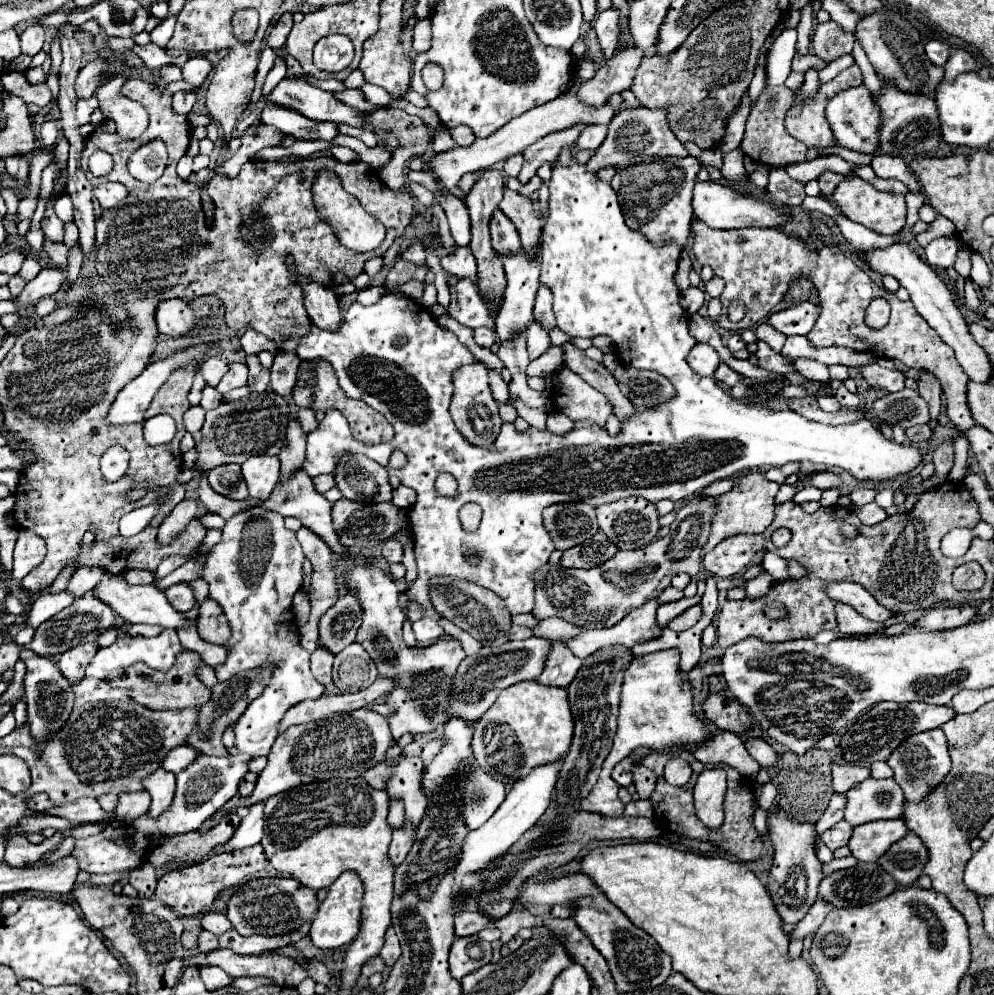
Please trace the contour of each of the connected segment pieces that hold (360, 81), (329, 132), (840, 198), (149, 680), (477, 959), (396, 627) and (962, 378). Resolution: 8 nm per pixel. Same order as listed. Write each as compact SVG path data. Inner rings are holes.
M353 69L351 75L345 79L347 89L361 89L363 85L365 85L365 77L363 77L363 73L359 69Z
M265 101L261 119L265 125L273 125L279 131L293 135L295 139L333 139L337 135L337 125L329 121L309 121L305 115L293 109L281 109L281 105L269 105Z
M849 175L845 177L837 189L833 191L833 199L837 201L837 205L841 207L843 215L855 223L861 223L881 235L893 235L899 233L905 225L905 215L907 215L907 207L905 207L905 195L893 195L893 193L883 193L877 191L871 183L863 181L857 175Z
M183 651L175 665L167 671L167 673L161 673L161 671L155 671L143 663L137 663L137 665L131 665L129 669L125 671L117 671L117 673L111 673L107 677L107 681L113 685L113 687L125 687L129 691L129 695L143 707L149 707L149 709L185 709L185 707L197 707L201 709L201 705L205 705L205 701L209 701L211 697L211 689L203 685L203 681L197 677L197 669L201 665L201 657L199 653L193 653L193 651Z
M477 935L455 937L451 951L449 951L451 973L457 979L487 965L489 959L491 959L491 943L481 941Z
M357 567L351 573L345 573L343 579L349 591L353 591L359 597L363 607L363 625L359 627L357 641L375 661L379 677L401 677L401 689L393 689L393 693L385 697L385 705L393 709L393 715L387 717L393 737L399 739L405 733L429 735L437 731L441 725L449 721L447 709L449 709L449 689L453 689L453 673L457 673L457 665L461 665L461 661L465 659L459 641L441 639L425 649L415 647L417 643L407 614L408 598L399 591L393 579L379 567ZM401 625L403 625L403 639L407 641L409 647L403 645L399 635L395 635L395 631L401 631Z
M693 219L691 225L693 231L693 253L701 265L709 265L717 277L725 281L723 289L723 313L717 321L723 329L743 329L753 327L759 319L767 317L771 309L781 301L785 295L789 283L795 279L797 273L807 273L807 277L813 281L813 285L819 291L819 305L823 307L819 321L809 331L807 339L815 347L849 347L855 351L869 351L877 357L889 357L899 359L907 367L925 369L941 381L945 387L947 397L947 415L953 421L953 425L959 431L965 431L975 425L973 415L969 413L967 405L967 383L969 377L961 369L961 365L955 359L953 349L937 337L935 329L929 327L929 323L915 311L911 301L899 301L895 293L889 293L887 289L879 289L867 273L863 273L845 253L839 251L839 247L823 247L821 253L813 253L801 243L799 239L785 235L775 229L713 229L705 225L699 219ZM875 297L885 297L891 303L891 321L881 327L873 329L865 325L865 309ZM733 301L745 303L745 317L739 323L733 323L727 317L727 309Z

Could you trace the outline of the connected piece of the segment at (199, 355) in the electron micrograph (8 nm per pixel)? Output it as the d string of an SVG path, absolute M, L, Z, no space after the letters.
M201 341L201 343L197 343L197 345L193 345L193 347L187 347L187 349L181 349L181 351L175 351L173 355L169 355L169 357L165 357L165 359L161 359L161 361L155 361L155 363L151 363L149 367L145 367L145 371L141 373L141 375L137 375L133 381L129 381L121 391L119 391L119 395L117 395L117 399L113 401L113 405L111 405L111 409L109 409L109 413L107 413L107 423L109 425L131 425L131 423L141 423L143 421L143 415L145 415L145 411L147 411L147 407L149 407L149 403L153 401L153 397L155 397L155 393L161 389L161 385L167 381L167 377L173 373L173 371L177 371L177 369L185 369L187 365L193 365L195 367L195 385L193 385L193 391L191 391L191 405L197 405L199 403L199 391L201 391L201 387L205 385L203 383L203 377L201 377L201 363L209 357L209 353L211 353L211 349L213 349L213 345L219 345L221 341Z

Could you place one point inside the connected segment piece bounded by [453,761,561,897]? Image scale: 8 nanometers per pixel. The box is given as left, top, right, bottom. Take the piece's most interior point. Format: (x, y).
(529, 797)

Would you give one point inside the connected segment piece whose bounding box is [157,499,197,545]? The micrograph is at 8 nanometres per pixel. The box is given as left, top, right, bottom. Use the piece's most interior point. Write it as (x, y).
(175, 523)

